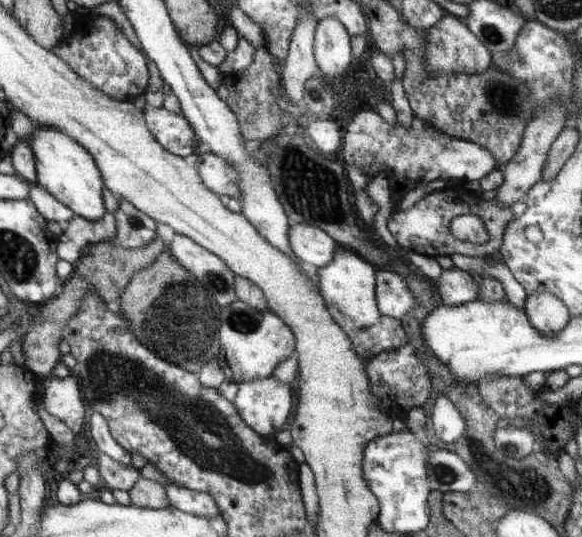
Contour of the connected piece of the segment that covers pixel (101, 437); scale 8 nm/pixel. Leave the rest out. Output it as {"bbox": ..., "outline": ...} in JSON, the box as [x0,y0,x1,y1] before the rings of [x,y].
{"bbox":[90,411,132,465],"outline":[[[97,411],[90,413],[90,435],[98,447],[98,451],[105,453],[108,457],[111,457],[114,461],[122,463],[122,465],[132,465],[132,456],[126,448],[122,447],[112,437],[110,428],[107,424],[107,419]]]}

